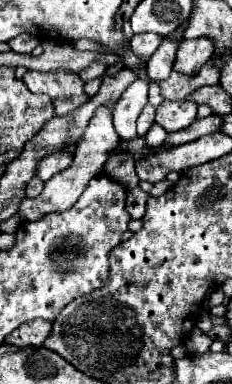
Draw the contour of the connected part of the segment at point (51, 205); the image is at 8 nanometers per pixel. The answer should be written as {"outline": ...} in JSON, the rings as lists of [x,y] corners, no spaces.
{"outline":[[[104,106],[98,108],[94,118],[90,120],[86,132],[84,132],[82,142],[78,142],[78,146],[76,146],[76,156],[74,156],[72,166],[62,170],[62,172],[58,172],[58,174],[54,174],[54,178],[50,178],[46,182],[46,186],[44,186],[40,196],[24,198],[22,204],[20,204],[20,210],[18,210],[20,218],[24,222],[32,222],[32,220],[38,220],[38,218],[42,218],[46,214],[54,214],[54,212],[58,214],[62,210],[68,210],[76,202],[76,198],[82,194],[82,190],[88,186],[90,178],[94,178],[96,174],[102,172],[104,162],[108,160],[110,152],[118,146],[118,142],[120,142],[120,138],[118,138],[118,132],[114,130],[114,124],[112,124],[112,112],[108,108],[104,108]]]}

